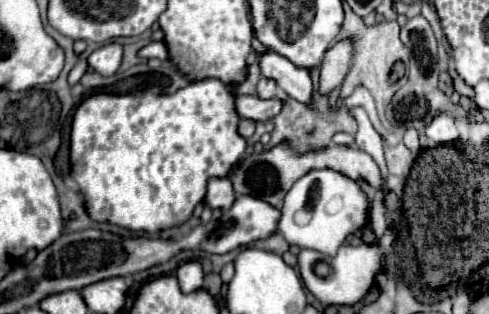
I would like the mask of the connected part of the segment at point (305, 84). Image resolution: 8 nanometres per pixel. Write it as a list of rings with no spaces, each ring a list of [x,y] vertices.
[[[270,52],[260,56],[260,70],[262,76],[272,78],[288,96],[308,102],[312,94],[312,80],[304,68],[296,68],[288,58]]]

